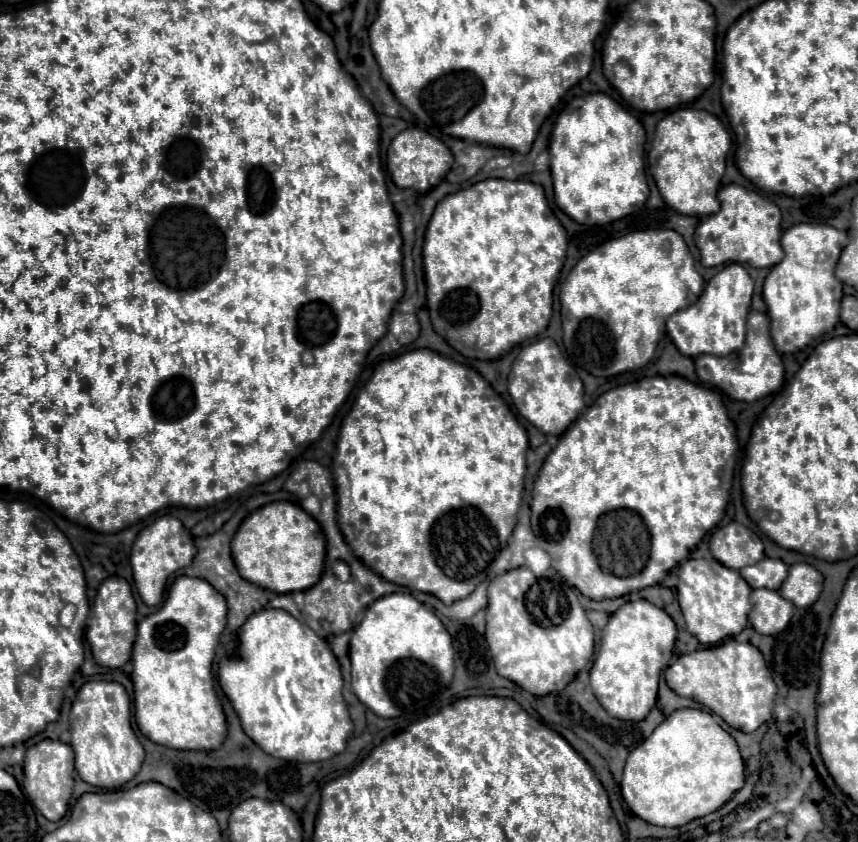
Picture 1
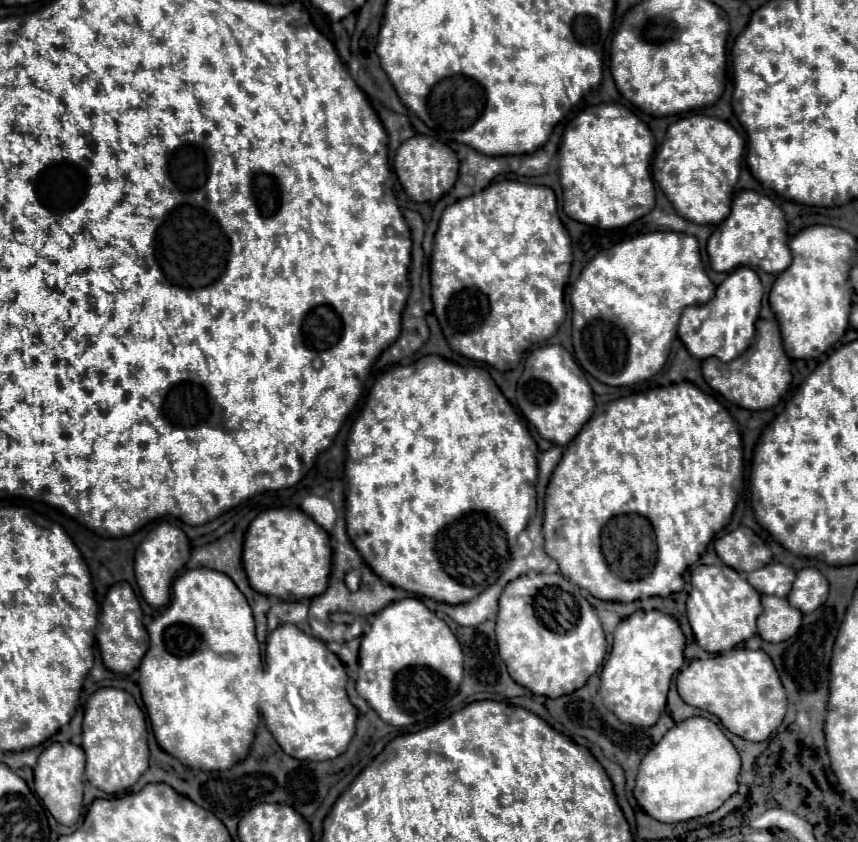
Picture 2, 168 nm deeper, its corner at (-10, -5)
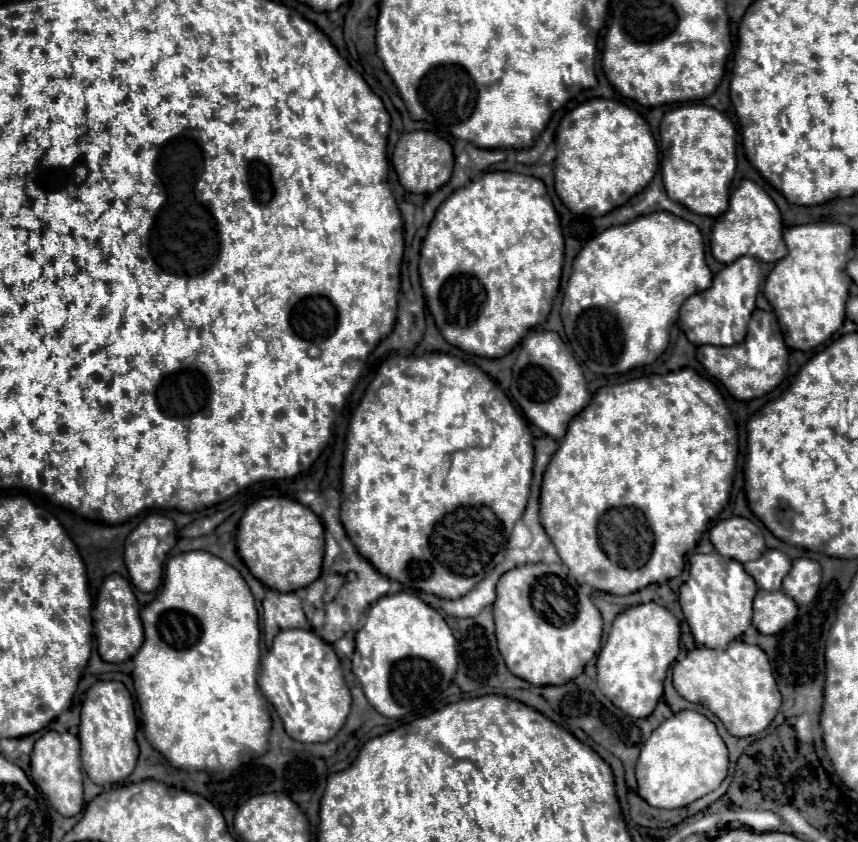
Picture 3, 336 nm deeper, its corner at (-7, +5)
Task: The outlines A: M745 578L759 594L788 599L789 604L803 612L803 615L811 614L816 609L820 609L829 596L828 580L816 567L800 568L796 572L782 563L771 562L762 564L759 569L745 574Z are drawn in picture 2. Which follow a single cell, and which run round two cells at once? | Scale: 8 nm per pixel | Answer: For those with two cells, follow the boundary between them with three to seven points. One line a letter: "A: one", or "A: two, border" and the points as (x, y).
A: two, border (796, 572), (794, 574), (794, 581), (787, 593), (787, 598)

